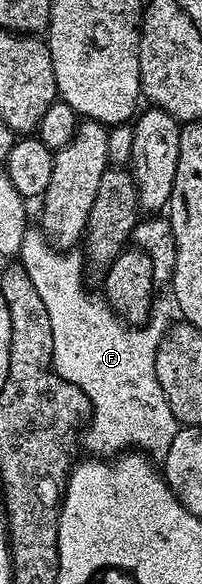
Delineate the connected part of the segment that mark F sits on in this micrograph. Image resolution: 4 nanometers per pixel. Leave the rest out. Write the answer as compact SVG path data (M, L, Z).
M38 228L27 229L22 241L20 265L28 272L28 280L36 286L40 300L44 300L52 323L52 369L90 398L90 442L103 450L98 452L110 456L133 448L155 459L165 459L166 450L180 429L172 408L168 408L168 400L164 400L160 380L156 380L154 357L168 329L167 323L154 317L138 325L123 321L101 293L86 291L82 279L84 258L81 253L74 253L51 246Z

